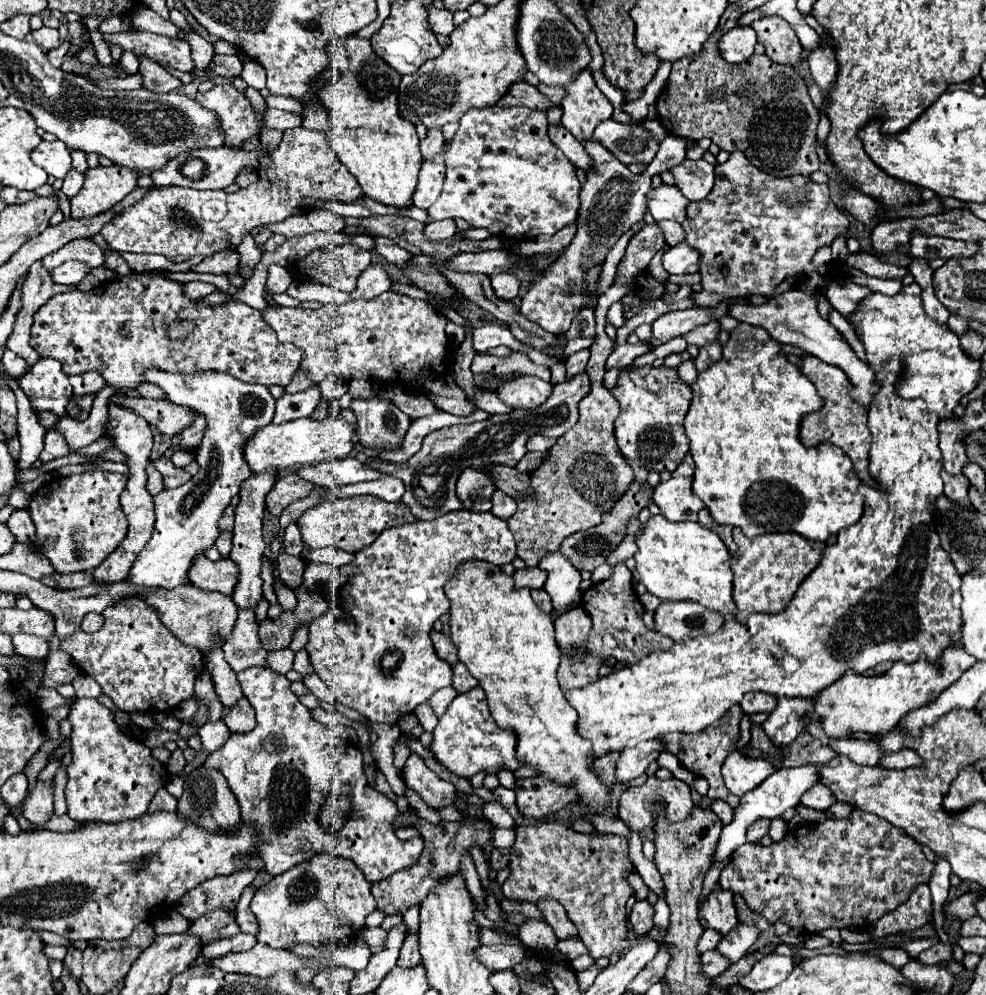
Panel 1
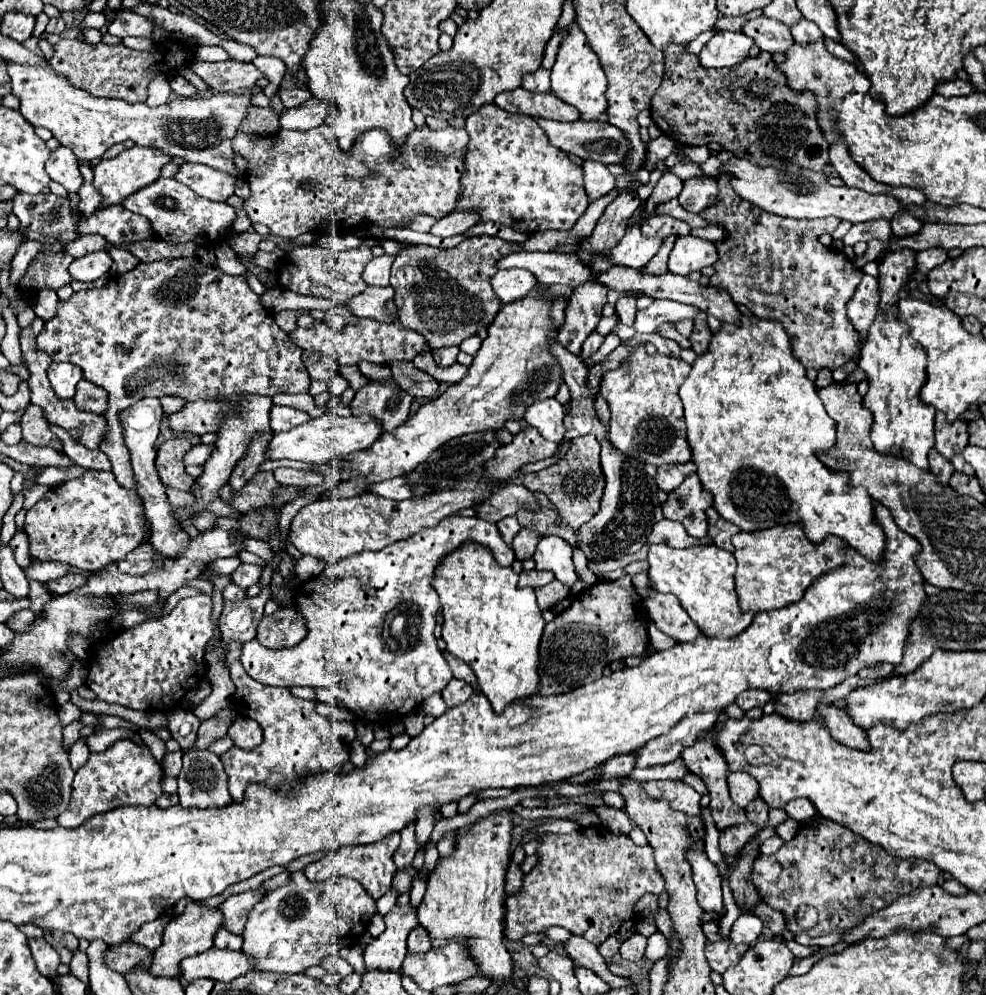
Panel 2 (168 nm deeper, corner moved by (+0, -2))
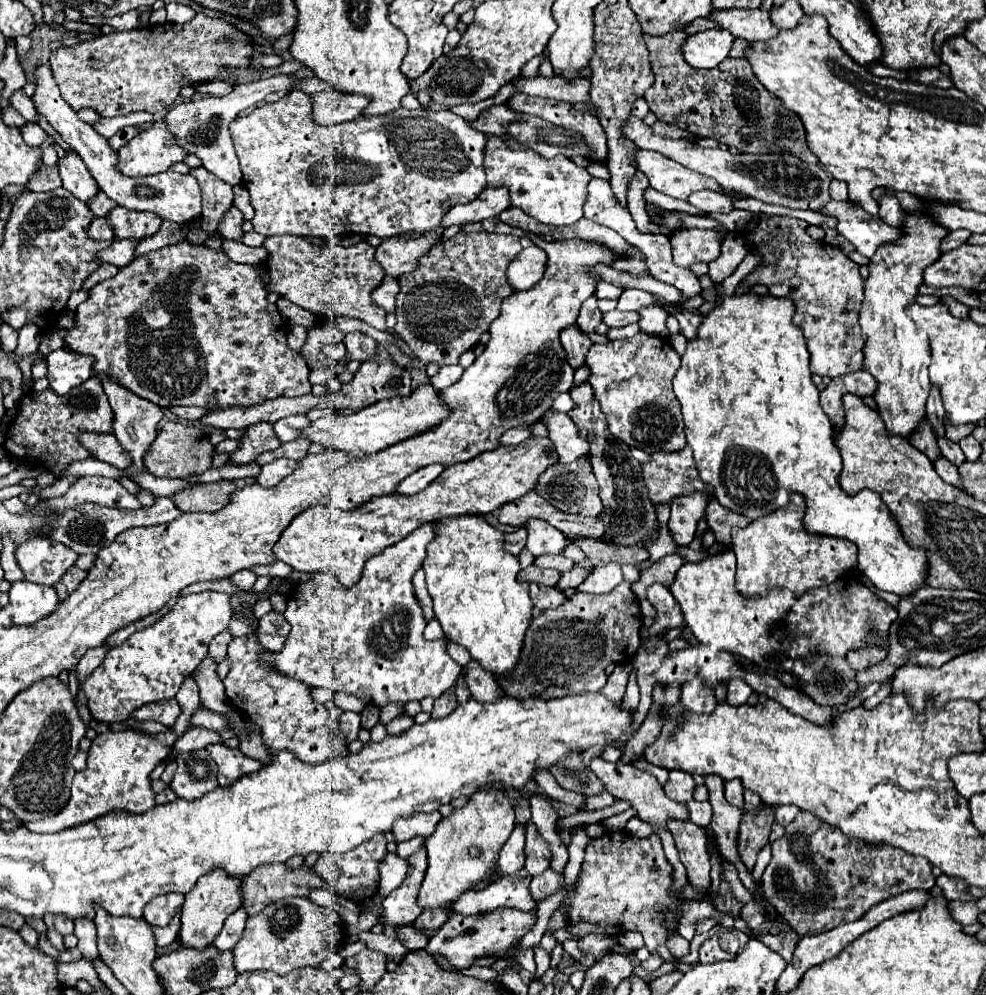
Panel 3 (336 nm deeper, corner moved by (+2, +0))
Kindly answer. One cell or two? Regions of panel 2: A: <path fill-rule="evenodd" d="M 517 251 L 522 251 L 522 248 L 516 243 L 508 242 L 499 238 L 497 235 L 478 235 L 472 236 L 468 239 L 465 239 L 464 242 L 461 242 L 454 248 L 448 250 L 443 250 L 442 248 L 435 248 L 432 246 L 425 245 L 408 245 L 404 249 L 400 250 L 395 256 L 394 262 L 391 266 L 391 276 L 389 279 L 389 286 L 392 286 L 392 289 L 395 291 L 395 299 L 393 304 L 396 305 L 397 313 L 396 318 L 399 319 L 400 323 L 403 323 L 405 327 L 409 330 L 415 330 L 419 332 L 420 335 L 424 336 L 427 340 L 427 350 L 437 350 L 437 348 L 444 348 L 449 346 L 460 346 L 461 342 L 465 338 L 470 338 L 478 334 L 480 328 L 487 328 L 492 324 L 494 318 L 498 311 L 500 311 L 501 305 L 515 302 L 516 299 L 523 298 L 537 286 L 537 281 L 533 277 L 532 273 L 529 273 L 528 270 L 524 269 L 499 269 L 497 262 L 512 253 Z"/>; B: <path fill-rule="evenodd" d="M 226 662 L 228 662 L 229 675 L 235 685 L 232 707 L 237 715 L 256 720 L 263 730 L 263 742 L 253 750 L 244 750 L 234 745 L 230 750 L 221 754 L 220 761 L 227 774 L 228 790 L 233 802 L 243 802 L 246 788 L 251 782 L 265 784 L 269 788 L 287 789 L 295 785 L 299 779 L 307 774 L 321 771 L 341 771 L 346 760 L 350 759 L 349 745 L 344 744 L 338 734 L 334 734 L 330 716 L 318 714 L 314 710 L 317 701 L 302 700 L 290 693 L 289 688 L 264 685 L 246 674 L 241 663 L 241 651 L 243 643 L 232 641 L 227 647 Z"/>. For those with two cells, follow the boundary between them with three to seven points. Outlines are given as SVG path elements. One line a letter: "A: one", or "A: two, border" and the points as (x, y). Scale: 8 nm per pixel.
A: two, border (498, 268), (490, 278), (490, 285), (495, 295), (503, 303)
B: one

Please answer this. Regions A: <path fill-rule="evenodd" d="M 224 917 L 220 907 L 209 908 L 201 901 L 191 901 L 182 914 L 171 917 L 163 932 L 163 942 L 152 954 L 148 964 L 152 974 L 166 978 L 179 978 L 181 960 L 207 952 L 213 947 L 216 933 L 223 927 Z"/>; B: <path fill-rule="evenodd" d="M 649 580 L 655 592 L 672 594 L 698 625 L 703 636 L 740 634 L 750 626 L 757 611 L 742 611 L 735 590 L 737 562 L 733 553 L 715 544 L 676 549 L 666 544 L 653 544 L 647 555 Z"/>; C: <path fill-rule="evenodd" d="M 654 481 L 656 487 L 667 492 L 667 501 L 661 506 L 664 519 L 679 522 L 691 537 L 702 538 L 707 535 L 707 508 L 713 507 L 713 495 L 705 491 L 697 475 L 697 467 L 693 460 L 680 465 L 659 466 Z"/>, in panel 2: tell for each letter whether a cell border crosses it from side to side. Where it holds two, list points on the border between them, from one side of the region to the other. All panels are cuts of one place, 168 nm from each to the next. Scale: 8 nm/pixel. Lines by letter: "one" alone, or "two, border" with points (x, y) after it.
A: one
B: one
C: two, border (696, 473), (690, 473), (668, 493)

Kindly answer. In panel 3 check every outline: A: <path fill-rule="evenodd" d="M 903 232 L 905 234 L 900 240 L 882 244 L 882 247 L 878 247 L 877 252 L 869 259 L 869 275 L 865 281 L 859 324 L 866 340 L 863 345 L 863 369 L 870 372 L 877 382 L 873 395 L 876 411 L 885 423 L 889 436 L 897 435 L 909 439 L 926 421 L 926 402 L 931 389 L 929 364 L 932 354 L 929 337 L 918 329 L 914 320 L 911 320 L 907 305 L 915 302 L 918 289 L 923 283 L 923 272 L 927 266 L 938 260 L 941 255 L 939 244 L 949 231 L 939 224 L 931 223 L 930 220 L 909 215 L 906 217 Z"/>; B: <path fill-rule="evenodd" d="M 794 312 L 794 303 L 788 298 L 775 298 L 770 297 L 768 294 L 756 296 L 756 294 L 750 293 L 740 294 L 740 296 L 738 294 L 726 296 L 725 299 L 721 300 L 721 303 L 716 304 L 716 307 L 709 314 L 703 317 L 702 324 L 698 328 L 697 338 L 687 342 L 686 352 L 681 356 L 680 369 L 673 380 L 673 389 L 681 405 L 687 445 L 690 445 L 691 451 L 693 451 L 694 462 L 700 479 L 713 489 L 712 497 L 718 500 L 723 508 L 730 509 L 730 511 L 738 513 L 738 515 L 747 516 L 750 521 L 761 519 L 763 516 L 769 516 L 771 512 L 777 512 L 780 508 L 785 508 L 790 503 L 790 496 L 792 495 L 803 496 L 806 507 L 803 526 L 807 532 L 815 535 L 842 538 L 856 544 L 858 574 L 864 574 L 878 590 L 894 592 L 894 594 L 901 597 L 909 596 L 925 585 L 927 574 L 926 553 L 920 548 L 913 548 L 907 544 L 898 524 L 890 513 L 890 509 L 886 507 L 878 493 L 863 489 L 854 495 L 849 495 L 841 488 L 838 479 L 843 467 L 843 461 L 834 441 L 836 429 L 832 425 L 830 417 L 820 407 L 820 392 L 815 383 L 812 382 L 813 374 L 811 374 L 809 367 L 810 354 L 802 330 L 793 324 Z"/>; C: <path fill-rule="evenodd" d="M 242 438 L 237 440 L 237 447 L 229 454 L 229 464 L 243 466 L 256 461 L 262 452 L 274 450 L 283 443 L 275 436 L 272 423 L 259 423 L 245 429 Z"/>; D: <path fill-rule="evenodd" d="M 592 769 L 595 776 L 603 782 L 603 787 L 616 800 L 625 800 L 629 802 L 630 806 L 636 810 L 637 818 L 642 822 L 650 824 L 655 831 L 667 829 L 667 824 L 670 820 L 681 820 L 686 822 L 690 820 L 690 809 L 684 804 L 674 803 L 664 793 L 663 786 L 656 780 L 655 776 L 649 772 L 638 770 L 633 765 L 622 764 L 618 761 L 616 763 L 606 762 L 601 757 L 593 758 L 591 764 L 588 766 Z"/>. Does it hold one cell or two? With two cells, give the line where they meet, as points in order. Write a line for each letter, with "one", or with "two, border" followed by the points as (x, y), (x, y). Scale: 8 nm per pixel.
A: one
B: one
C: one
D: one

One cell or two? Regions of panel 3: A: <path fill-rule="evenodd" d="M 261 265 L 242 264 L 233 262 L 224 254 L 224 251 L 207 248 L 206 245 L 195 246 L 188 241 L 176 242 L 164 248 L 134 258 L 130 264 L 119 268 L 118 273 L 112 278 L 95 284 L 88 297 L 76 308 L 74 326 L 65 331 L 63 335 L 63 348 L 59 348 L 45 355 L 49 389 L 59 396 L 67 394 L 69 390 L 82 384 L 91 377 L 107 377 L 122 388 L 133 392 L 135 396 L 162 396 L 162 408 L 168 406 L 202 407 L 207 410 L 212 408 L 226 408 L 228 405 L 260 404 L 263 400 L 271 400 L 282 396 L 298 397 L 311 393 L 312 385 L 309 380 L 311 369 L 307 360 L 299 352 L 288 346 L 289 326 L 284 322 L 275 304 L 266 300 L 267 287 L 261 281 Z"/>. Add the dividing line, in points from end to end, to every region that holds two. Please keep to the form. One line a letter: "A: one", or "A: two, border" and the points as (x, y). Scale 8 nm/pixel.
A: two, border (63, 348), (78, 354), (88, 355), (92, 360), (90, 370), (93, 376)

